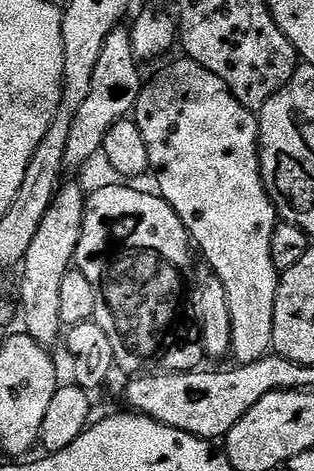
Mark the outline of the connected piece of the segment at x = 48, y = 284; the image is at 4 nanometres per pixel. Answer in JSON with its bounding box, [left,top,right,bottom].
[18,183,87,346]

